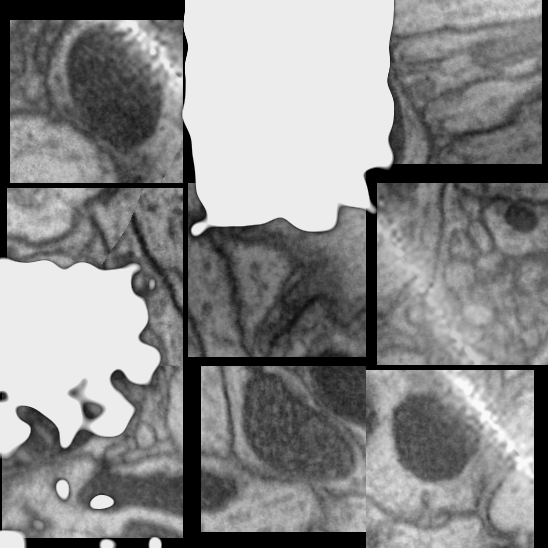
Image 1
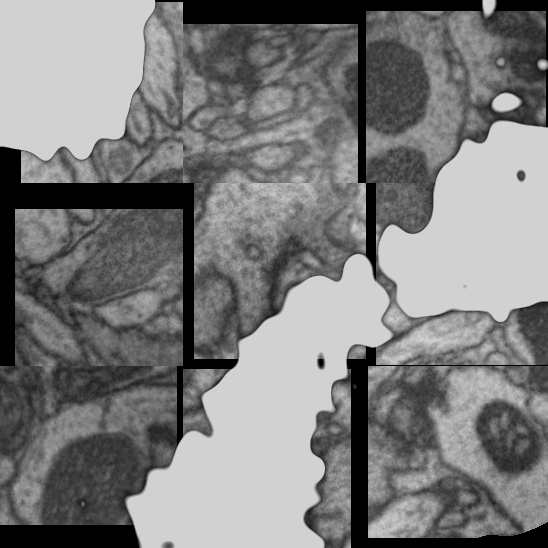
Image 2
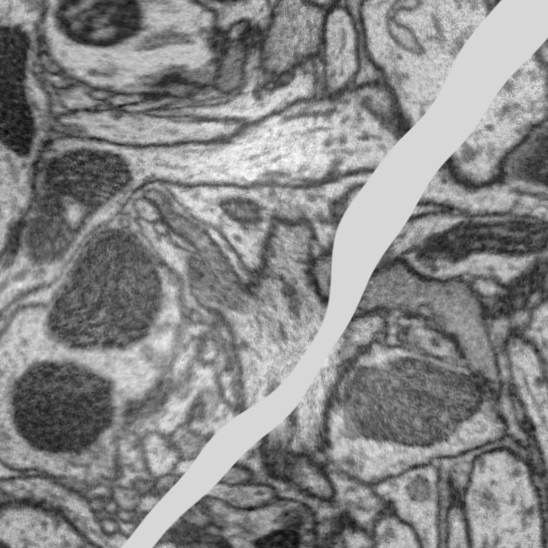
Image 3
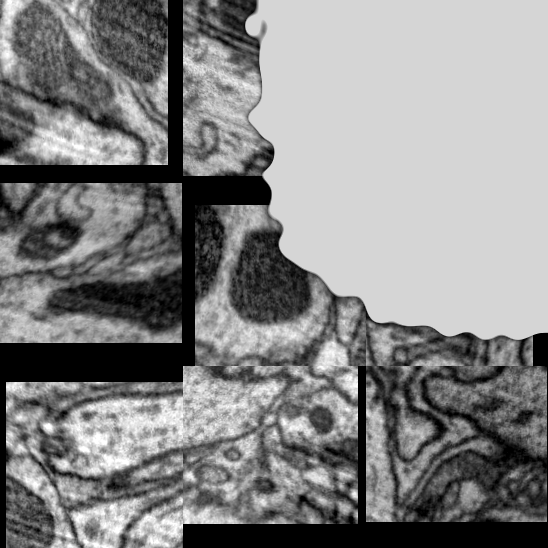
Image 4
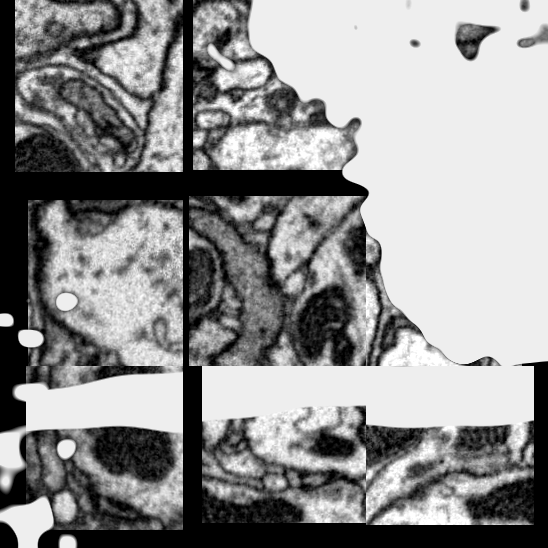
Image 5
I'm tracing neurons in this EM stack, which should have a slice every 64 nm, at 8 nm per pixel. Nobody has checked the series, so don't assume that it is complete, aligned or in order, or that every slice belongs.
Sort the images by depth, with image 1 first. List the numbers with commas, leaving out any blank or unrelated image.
1, 2, 3, 4, 5

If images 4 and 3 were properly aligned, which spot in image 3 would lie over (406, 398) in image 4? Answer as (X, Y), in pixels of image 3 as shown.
(283, 212)

